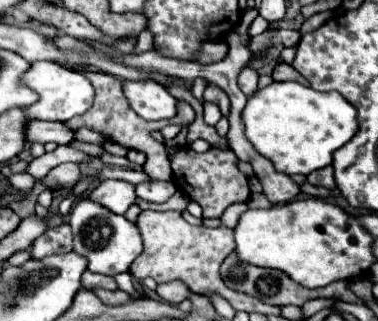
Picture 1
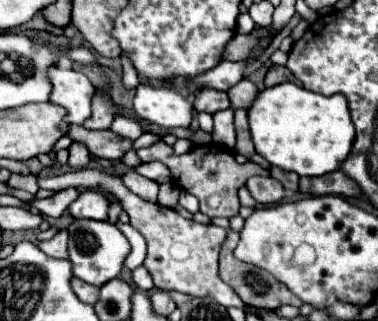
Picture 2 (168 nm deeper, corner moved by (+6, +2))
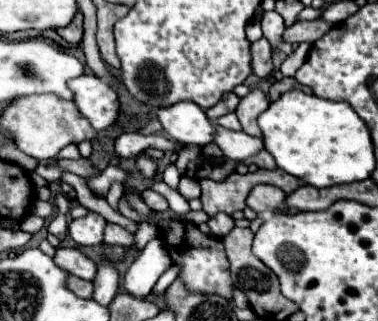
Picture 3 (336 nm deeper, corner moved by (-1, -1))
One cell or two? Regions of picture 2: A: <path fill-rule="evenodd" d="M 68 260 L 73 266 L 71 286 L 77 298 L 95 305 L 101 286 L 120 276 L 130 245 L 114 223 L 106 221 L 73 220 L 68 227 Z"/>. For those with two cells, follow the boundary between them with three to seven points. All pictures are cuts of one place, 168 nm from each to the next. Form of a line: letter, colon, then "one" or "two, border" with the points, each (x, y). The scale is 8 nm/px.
A: two, border (73, 275), (86, 281), (99, 289)

